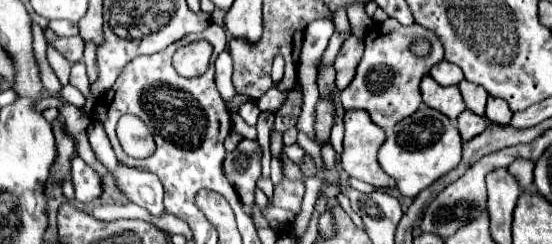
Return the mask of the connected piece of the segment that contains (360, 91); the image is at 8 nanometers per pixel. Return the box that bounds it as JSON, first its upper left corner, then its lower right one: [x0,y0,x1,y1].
[340,18,444,128]

